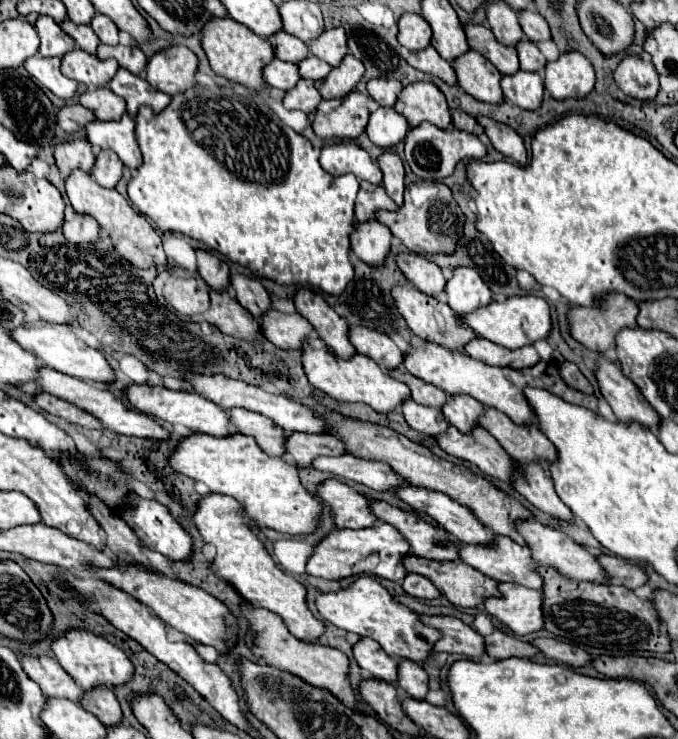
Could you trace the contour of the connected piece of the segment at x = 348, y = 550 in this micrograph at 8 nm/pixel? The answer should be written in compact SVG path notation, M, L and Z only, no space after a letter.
M380 522L380 524L376 524L372 528L364 528L364 530L348 530L348 528L334 530L328 538L324 538L316 546L314 556L306 564L306 574L320 576L326 580L350 578L360 572L358 564L372 554L378 556L378 566L372 570L374 576L380 576L380 578L386 578L392 582L402 582L406 578L408 572L402 564L402 558L406 558L406 554L412 554L410 544L406 542L406 538L402 538L402 534L398 534L398 530L394 526L390 526L386 522Z

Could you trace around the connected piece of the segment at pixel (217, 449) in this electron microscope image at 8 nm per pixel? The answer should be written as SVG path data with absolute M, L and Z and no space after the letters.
M190 436L178 446L178 450L170 454L170 464L180 474L204 482L212 492L236 498L246 508L246 516L250 520L272 530L290 536L306 536L312 534L320 524L324 504L300 484L298 468L288 464L284 458L268 456L250 436Z

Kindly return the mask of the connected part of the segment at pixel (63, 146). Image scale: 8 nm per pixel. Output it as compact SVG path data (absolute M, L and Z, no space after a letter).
M74 136L60 142L54 150L54 158L62 176L68 176L74 168L90 172L94 166L94 152L84 136Z

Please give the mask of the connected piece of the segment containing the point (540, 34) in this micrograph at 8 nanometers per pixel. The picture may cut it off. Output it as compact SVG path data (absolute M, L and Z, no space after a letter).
M518 10L518 20L520 26L524 30L524 34L532 40L532 42L540 42L540 40L550 40L550 28L544 20L544 16L540 16L538 12L532 10Z

